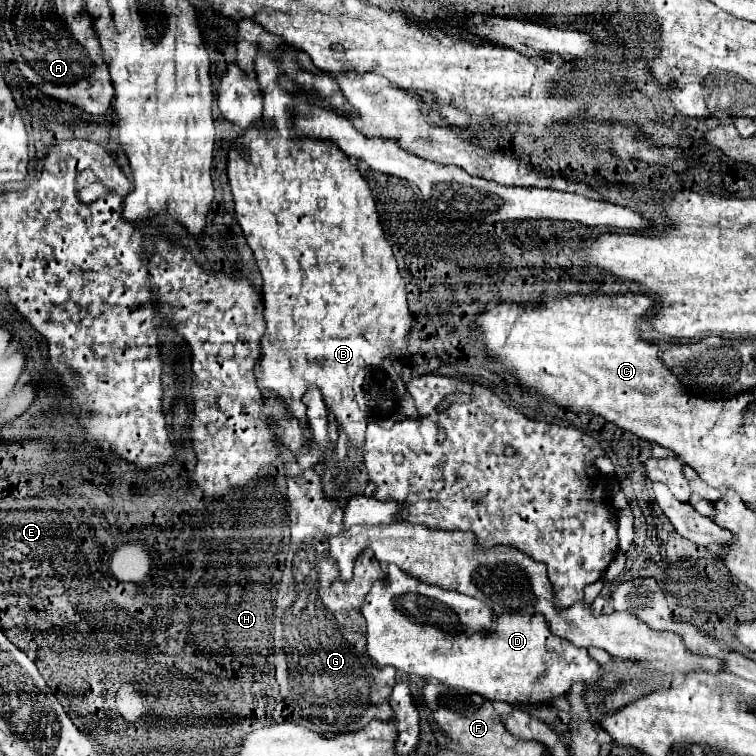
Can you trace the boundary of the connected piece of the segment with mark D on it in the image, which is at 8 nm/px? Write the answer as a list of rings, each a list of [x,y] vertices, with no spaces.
[[[394,564],[386,566],[386,574],[388,580],[374,582],[364,598],[364,604],[360,606],[360,612],[366,620],[366,652],[378,666],[394,666],[396,670],[410,676],[420,676],[426,682],[464,688],[468,692],[480,694],[486,700],[502,700],[512,706],[554,704],[558,698],[568,698],[572,684],[576,682],[584,684],[582,696],[596,694],[606,700],[624,684],[622,678],[614,676],[612,672],[604,672],[584,648],[554,636],[542,614],[496,616],[484,602],[454,590],[444,590],[440,586],[414,580]]]

